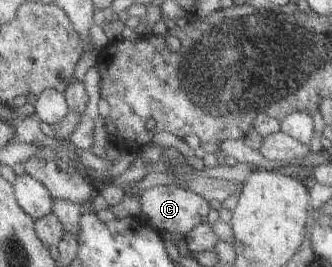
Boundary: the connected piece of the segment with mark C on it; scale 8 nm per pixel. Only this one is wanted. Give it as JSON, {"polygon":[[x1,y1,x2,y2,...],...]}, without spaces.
{"polygon":[[157,185,145,189,138,201,142,217,159,233,164,232,173,243,178,242,179,238,185,238,188,230,194,226,205,223,206,214,210,209,208,202,201,196,174,185]]}

